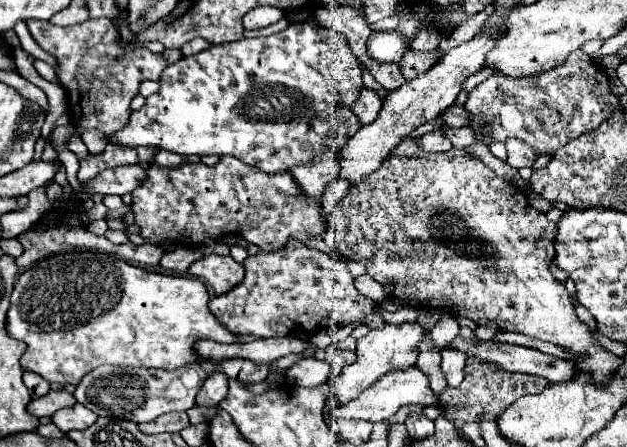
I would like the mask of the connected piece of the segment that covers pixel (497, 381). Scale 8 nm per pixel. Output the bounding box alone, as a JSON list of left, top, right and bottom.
[439,359,549,425]

